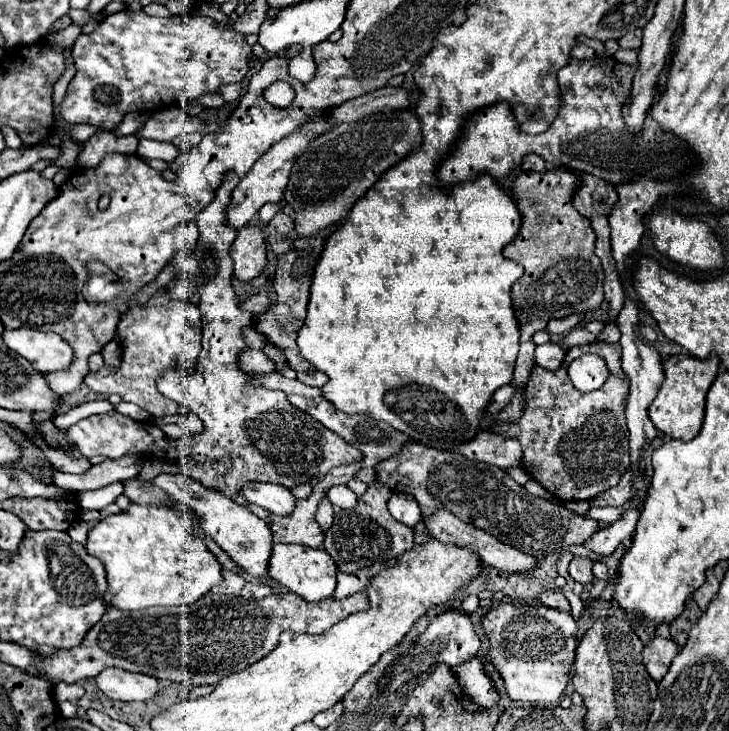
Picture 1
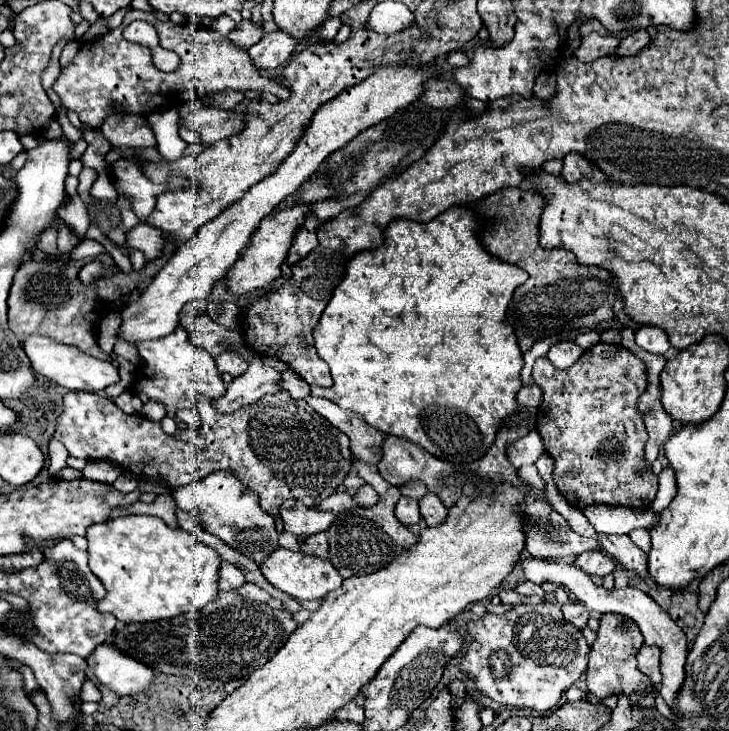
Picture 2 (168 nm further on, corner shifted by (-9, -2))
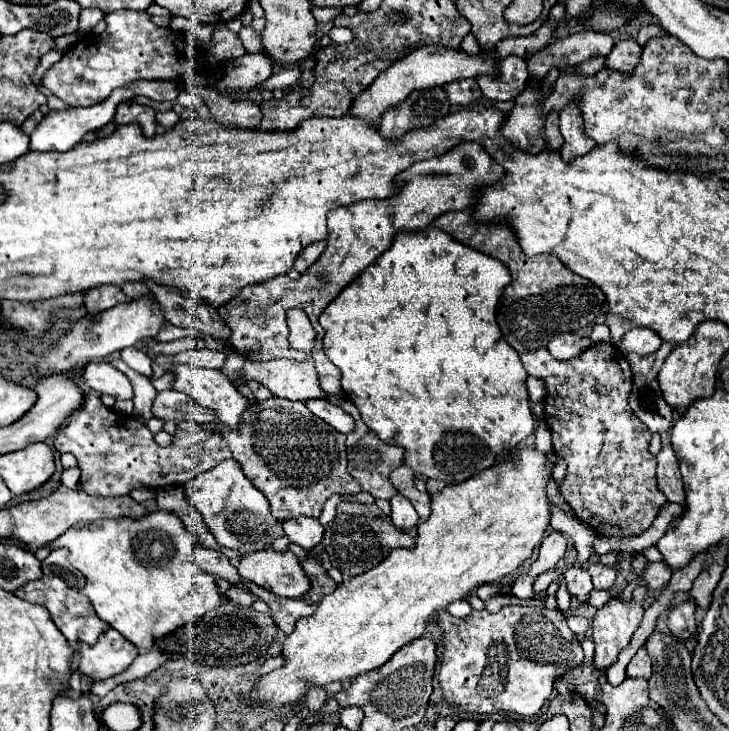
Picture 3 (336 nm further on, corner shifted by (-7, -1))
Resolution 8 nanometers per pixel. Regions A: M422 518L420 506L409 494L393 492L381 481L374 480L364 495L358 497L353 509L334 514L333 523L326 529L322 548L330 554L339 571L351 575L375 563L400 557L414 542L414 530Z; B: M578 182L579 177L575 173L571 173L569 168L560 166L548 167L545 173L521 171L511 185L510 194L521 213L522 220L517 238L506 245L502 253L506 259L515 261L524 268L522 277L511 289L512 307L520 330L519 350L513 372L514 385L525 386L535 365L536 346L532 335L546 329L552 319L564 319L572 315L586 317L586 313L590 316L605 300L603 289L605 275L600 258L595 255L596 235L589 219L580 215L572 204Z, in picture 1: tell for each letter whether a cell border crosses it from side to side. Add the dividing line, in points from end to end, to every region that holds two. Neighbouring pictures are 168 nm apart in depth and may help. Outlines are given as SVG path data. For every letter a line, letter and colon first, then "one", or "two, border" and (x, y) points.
A: two, border (393, 492), (387, 500), (387, 510), (395, 519), (411, 528)
B: one

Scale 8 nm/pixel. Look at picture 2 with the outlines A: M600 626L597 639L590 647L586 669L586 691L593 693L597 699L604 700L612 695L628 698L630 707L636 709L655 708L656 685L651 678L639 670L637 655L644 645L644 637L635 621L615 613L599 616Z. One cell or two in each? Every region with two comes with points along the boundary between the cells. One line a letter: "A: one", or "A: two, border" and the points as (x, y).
A: one

